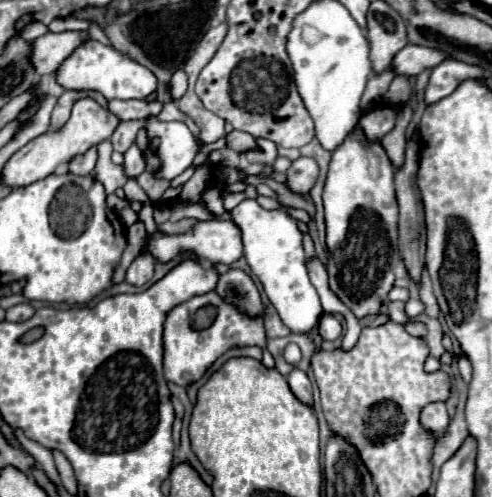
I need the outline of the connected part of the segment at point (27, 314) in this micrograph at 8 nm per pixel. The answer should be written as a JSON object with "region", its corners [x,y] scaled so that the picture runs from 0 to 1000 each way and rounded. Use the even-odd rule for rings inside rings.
{"region":[[[51,608],[51,612],[22,616],[14,624],[14,644],[18,648],[47,648],[47,644],[59,644],[67,632],[71,632],[71,620],[59,608]]]}

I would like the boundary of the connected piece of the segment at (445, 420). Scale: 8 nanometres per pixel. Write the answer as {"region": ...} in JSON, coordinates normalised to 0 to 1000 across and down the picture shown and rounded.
{"region":[[[880,809],[856,825],[856,853],[884,869],[888,877],[900,877],[909,853],[913,853],[913,833],[900,809]]]}

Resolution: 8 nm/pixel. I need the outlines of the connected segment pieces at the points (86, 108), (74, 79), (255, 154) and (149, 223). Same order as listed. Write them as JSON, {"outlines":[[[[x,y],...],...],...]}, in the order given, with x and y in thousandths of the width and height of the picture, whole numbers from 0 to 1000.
{"outlines":[[[[165,197],[144,225],[144,237],[120,258],[120,262],[100,262],[75,278],[67,278],[59,290],[51,290],[39,306],[22,314],[22,322],[10,330],[2,346],[2,366],[35,378],[35,374],[55,374],[75,362],[96,358],[100,350],[116,346],[124,334],[136,334],[152,314],[177,306],[181,298],[205,290],[209,282],[222,282],[234,258],[242,254],[242,237],[222,221],[201,213],[185,197]]],[[[173,80],[116,137],[116,169],[124,169],[132,181],[197,181],[226,205],[230,197],[299,197],[307,185],[315,185],[319,157],[303,137],[274,125],[262,109],[197,80]]],[[[522,278],[518,298],[498,302],[490,314],[502,318],[506,326],[547,330],[547,326],[555,326],[555,322],[563,318],[563,294],[559,294],[551,282],[543,282],[543,278]]],[[[289,410],[289,412],[291,414],[280,435],[283,441],[293,449],[299,471],[309,473],[319,461],[319,453],[311,439],[313,416],[299,410]]]]}

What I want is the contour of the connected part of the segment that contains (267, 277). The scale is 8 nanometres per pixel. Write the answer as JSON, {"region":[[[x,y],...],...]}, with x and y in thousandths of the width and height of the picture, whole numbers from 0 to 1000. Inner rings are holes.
{"region":[[[518,402],[490,406],[474,427],[474,447],[494,467],[494,495],[498,519],[535,571],[551,612],[567,628],[575,652],[591,668],[628,668],[648,652],[657,632],[648,592],[628,567],[624,539],[620,539],[620,503],[616,503],[616,475],[604,459],[604,443],[596,443],[579,427],[539,427]]]}

